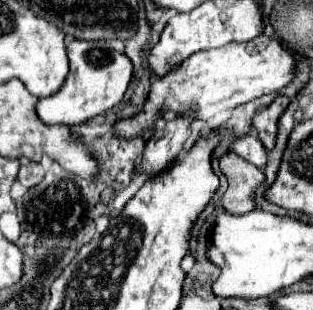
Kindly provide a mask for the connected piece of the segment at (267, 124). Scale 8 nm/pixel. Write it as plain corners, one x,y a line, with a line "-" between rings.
277,96
273,100
273,104
269,108
265,108
261,114
257,114
253,118
253,126
259,134
259,140
263,142
263,146
271,152
275,148
275,140
277,140
277,124
281,114
287,110
291,98
287,96

